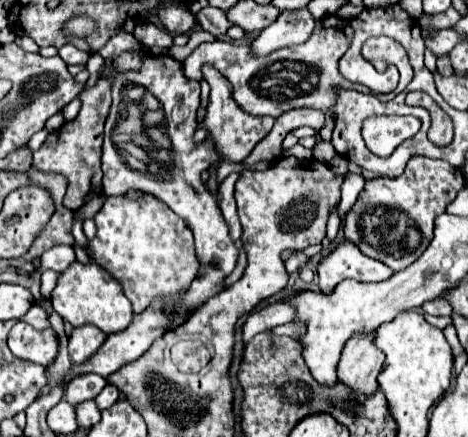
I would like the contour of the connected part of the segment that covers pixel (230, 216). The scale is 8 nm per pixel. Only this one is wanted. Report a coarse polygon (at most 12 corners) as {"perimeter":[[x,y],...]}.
{"perimeter":[[231,173],[219,187],[219,205],[229,221],[231,237],[239,241],[241,225],[235,203],[239,173]]}

